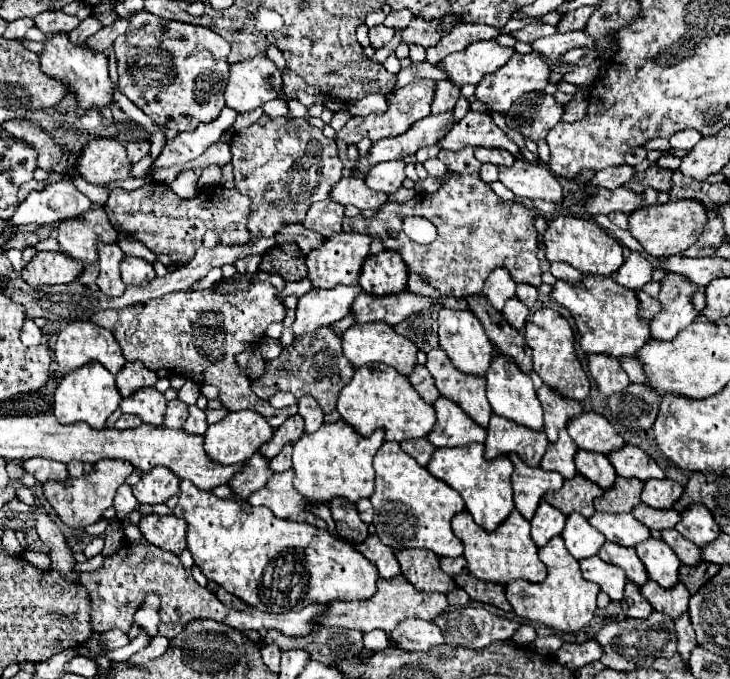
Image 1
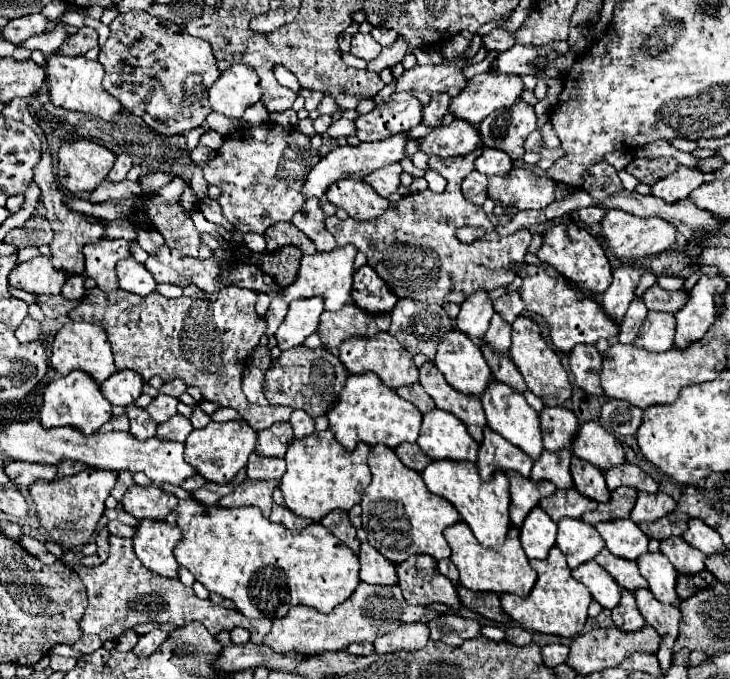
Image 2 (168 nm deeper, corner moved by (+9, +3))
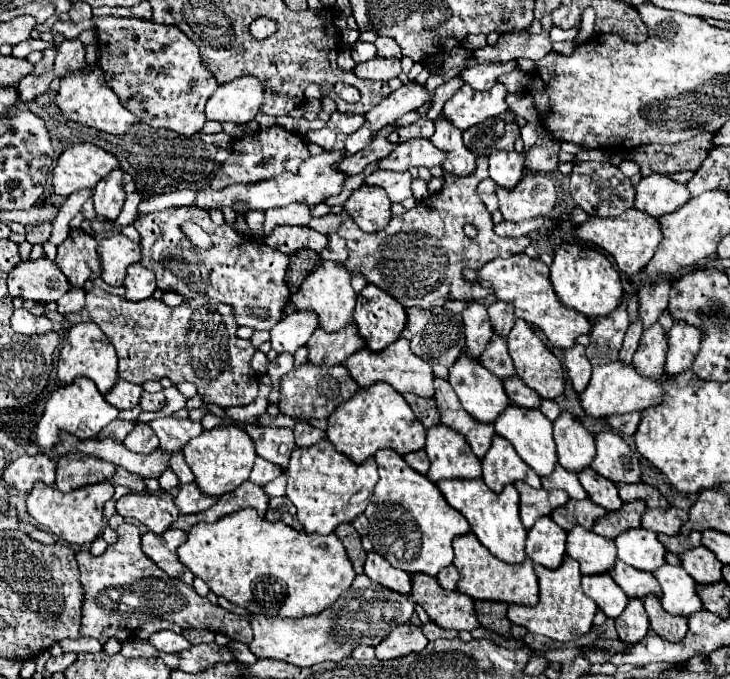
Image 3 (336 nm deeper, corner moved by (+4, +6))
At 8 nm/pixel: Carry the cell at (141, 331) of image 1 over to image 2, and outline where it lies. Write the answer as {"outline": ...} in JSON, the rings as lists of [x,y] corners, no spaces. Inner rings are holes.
{"outline":[[[239,286],[213,294],[197,292],[191,298],[181,296],[177,300],[169,300],[159,292],[135,296],[125,290],[101,292],[91,288],[81,304],[69,312],[69,318],[103,326],[117,370],[133,370],[143,382],[153,376],[159,376],[163,382],[179,378],[187,386],[199,388],[205,400],[235,408],[253,430],[265,430],[275,422],[289,422],[293,410],[289,406],[251,404],[241,390],[247,358],[265,332],[265,318],[255,314],[255,302],[257,294]]]}

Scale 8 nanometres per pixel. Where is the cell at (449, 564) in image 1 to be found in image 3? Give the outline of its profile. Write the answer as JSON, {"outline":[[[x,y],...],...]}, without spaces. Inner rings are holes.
{"outline":[[[448,565],[446,569],[442,569],[438,573],[438,583],[444,587],[444,589],[454,589],[456,583],[458,583],[458,571],[454,565]]]}

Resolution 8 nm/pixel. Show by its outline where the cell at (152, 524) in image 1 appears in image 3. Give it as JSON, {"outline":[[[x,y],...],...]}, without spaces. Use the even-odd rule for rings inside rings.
{"outline":[[[166,529],[162,535],[156,535],[148,531],[142,535],[142,551],[146,557],[150,557],[162,571],[166,571],[170,577],[178,577],[184,583],[192,583],[194,575],[180,563],[176,549],[186,541],[186,533],[182,529]]]}

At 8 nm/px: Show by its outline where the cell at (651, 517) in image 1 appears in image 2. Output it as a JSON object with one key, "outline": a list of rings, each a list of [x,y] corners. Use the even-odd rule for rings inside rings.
{"outline":[[[661,518],[661,520],[657,520],[657,522],[643,524],[641,528],[643,528],[643,532],[645,532],[649,538],[665,540],[665,538],[673,538],[673,536],[683,536],[685,530],[687,530],[687,524],[685,524],[685,522],[671,524],[667,518]]]}

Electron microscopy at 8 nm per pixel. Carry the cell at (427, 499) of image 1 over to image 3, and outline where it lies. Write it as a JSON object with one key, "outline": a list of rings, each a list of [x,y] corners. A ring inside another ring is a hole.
{"outline":[[[382,449],[374,455],[378,463],[380,481],[374,487],[370,503],[364,515],[370,521],[368,537],[384,559],[390,565],[406,571],[406,573],[428,573],[436,575],[440,569],[448,567],[454,559],[452,539],[456,535],[464,535],[470,531],[470,523],[454,511],[440,495],[438,487],[422,473],[414,471],[404,463],[396,451]]]}

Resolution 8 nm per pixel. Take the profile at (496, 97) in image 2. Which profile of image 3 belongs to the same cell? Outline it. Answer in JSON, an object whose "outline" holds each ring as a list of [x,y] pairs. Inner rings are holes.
{"outline":[[[496,83],[490,91],[476,91],[470,85],[464,85],[448,99],[442,115],[446,115],[460,131],[466,131],[484,119],[508,111],[506,95],[508,89],[502,83]]]}

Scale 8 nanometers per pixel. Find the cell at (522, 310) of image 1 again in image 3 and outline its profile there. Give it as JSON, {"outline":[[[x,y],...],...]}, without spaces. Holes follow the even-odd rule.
{"outline":[[[494,333],[490,343],[484,347],[484,351],[480,355],[480,363],[486,365],[486,369],[490,369],[500,379],[506,379],[506,377],[516,373],[514,363],[512,363],[512,359],[508,355],[506,337],[500,337],[498,333]]]}

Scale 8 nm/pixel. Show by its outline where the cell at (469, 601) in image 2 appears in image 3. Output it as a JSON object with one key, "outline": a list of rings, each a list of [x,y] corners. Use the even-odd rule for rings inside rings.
{"outline":[[[476,601],[474,607],[476,607],[476,615],[478,615],[480,625],[484,625],[484,627],[488,627],[488,629],[504,635],[504,637],[510,637],[512,623],[506,617],[508,603],[500,603],[500,601]]]}

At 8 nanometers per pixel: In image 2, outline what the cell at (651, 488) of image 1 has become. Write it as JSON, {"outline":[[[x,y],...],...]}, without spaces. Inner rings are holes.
{"outline":[[[639,492],[637,496],[637,504],[631,512],[631,520],[641,524],[641,522],[655,522],[657,518],[667,516],[669,512],[673,512],[675,508],[675,500],[663,492],[659,494],[645,494]]]}

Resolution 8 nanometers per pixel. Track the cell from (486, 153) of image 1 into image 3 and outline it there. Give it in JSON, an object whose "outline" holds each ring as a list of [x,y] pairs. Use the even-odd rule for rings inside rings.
{"outline":[[[492,151],[490,159],[490,179],[500,187],[514,187],[524,171],[524,155],[516,151]]]}

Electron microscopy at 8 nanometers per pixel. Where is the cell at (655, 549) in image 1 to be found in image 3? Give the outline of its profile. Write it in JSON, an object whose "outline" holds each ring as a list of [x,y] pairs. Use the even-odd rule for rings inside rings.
{"outline":[[[664,563],[654,571],[654,577],[662,587],[662,607],[668,613],[688,617],[702,609],[702,601],[696,593],[696,583],[690,579],[690,575],[686,575],[686,571],[682,571],[682,567]]]}

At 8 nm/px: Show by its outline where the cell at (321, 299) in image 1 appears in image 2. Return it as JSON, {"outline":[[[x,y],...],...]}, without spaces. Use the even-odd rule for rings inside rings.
{"outline":[[[303,298],[303,300],[291,302],[283,324],[275,332],[277,346],[281,350],[299,346],[309,334],[313,334],[317,330],[321,312],[323,312],[321,298]]]}

